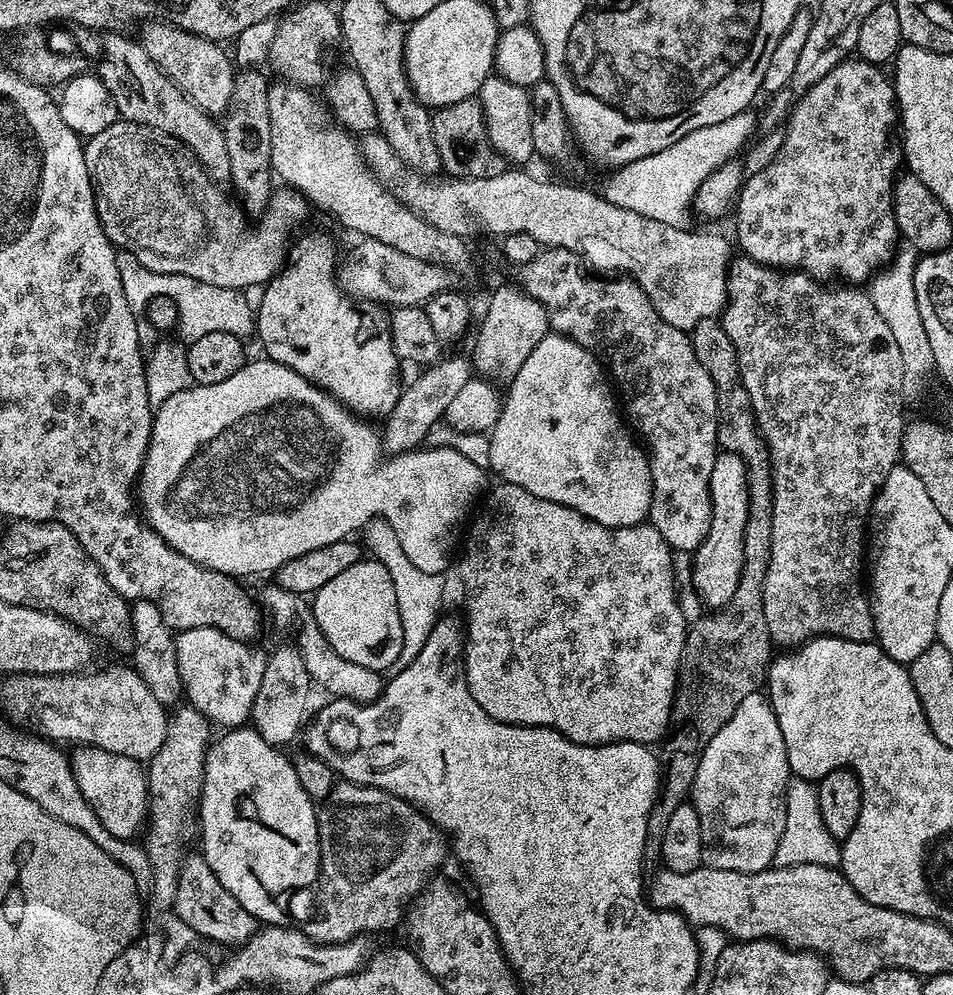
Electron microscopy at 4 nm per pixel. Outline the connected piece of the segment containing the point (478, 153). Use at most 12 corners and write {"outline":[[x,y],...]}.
{"outline":[[479,99],[431,113],[443,171],[494,178],[506,161]]}

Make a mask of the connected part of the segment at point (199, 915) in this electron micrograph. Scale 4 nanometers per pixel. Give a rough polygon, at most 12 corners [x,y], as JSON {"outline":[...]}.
{"outline":[[203,855],[183,857],[174,915],[197,937],[246,944],[258,931]]}

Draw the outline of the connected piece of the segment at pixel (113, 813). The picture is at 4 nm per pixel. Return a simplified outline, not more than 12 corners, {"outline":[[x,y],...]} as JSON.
{"outline":[[80,746],[73,776],[102,825],[133,839],[148,818],[134,758]]}

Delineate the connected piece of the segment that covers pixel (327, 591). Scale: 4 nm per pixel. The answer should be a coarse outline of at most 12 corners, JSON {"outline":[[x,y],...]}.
{"outline":[[379,559],[311,597],[326,642],[383,673],[406,625]]}

